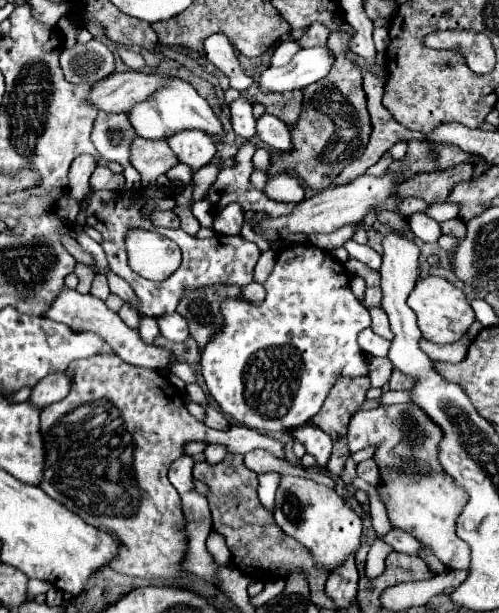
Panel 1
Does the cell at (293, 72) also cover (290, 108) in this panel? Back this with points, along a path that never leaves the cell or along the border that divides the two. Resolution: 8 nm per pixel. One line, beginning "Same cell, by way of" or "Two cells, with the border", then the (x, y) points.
Two cells, with the border (269, 67), (269, 69), (262, 73), (259, 80), (260, 87), (264, 91), (283, 93), (292, 89), (303, 90)

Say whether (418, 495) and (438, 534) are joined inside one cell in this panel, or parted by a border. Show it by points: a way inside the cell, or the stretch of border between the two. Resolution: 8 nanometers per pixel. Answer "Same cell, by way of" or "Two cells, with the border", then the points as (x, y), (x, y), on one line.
Same cell, by way of (427, 509)

